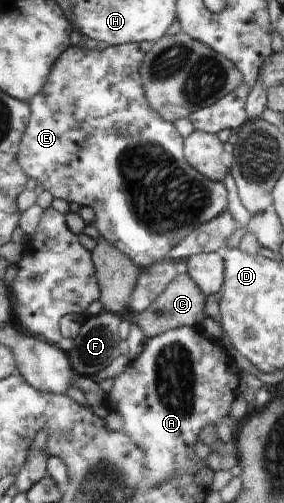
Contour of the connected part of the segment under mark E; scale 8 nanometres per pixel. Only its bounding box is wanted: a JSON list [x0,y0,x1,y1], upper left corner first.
[18,42,227,269]

